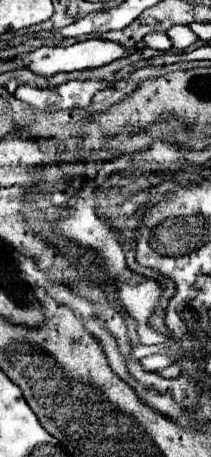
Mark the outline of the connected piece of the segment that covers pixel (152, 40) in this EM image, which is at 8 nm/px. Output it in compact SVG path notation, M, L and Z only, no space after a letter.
M151 32L143 40L145 40L145 44L149 48L155 48L155 50L169 50L173 46L173 42L167 36L167 32Z

